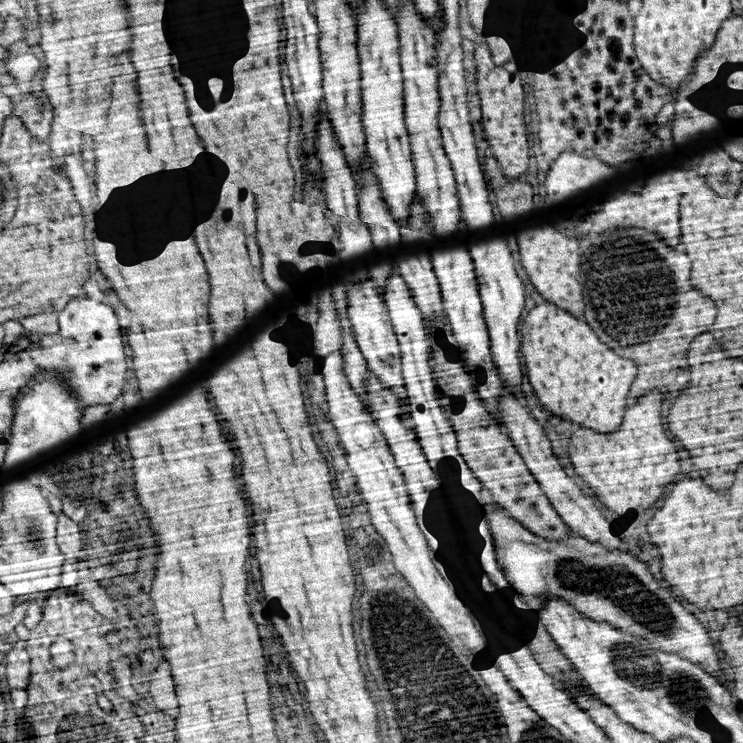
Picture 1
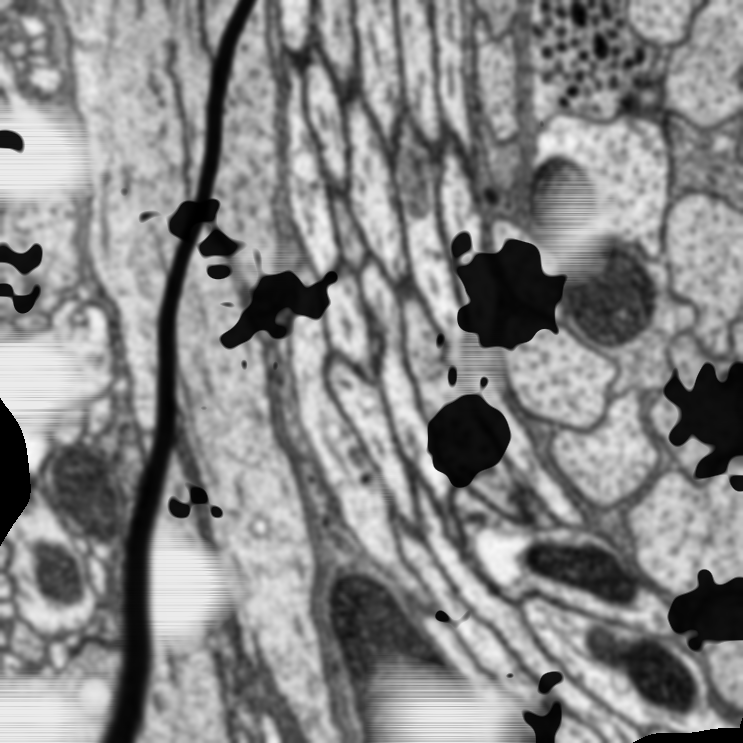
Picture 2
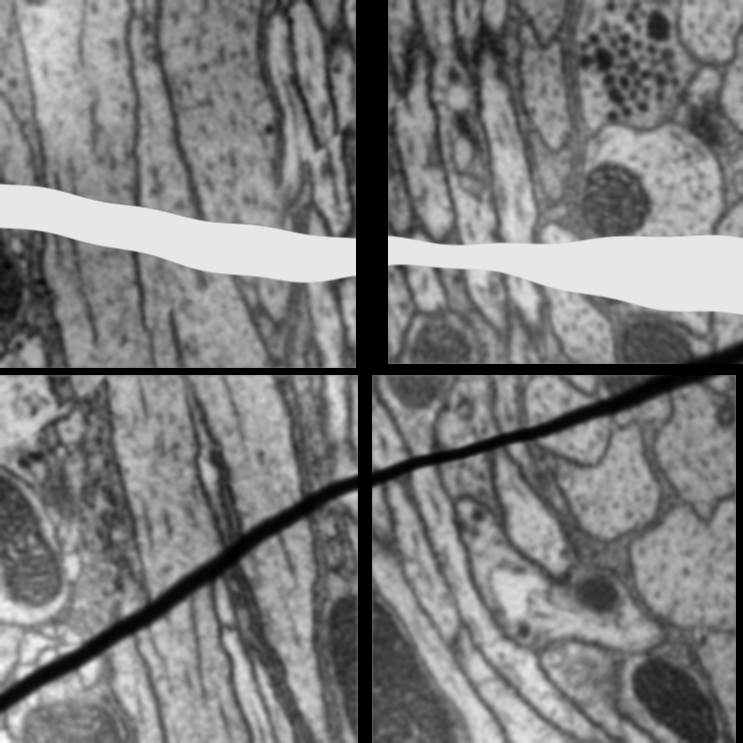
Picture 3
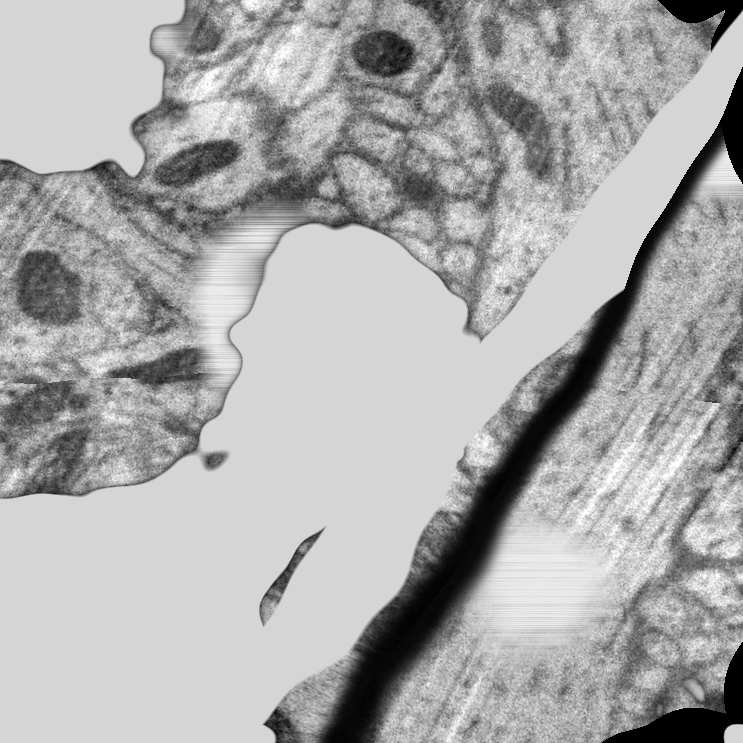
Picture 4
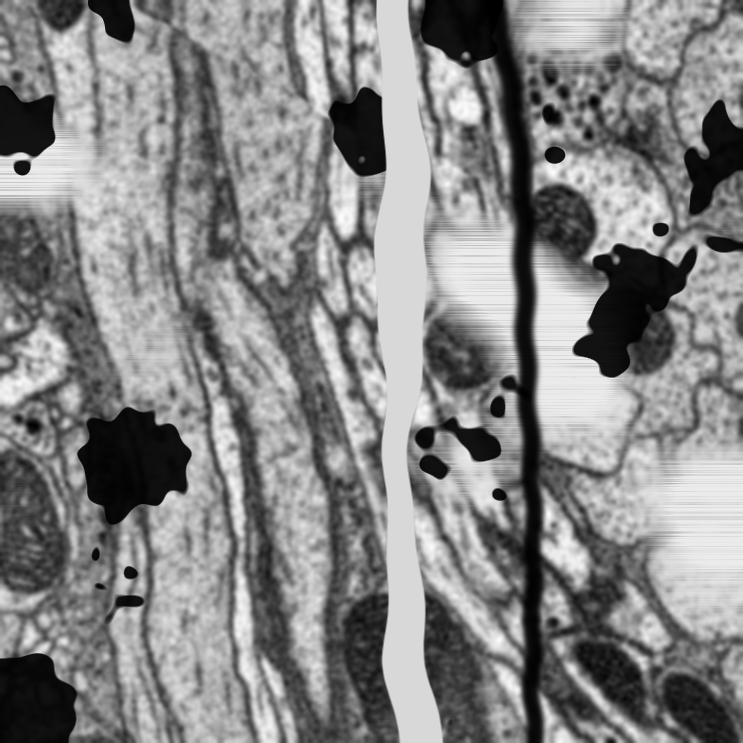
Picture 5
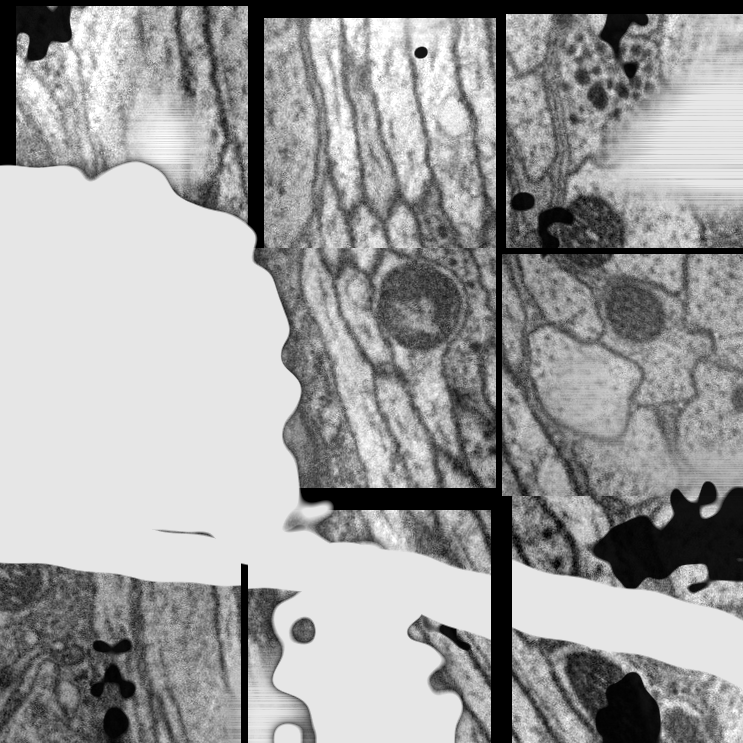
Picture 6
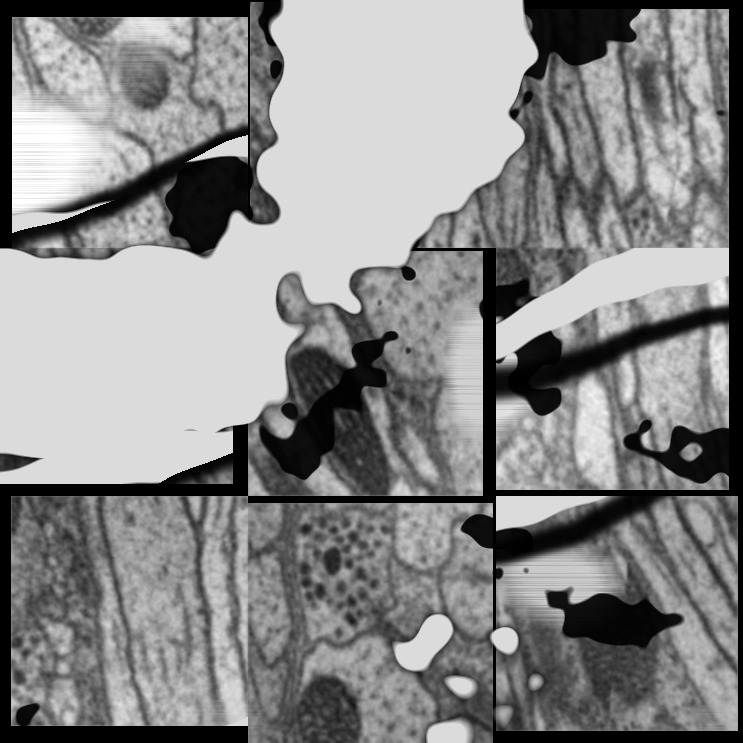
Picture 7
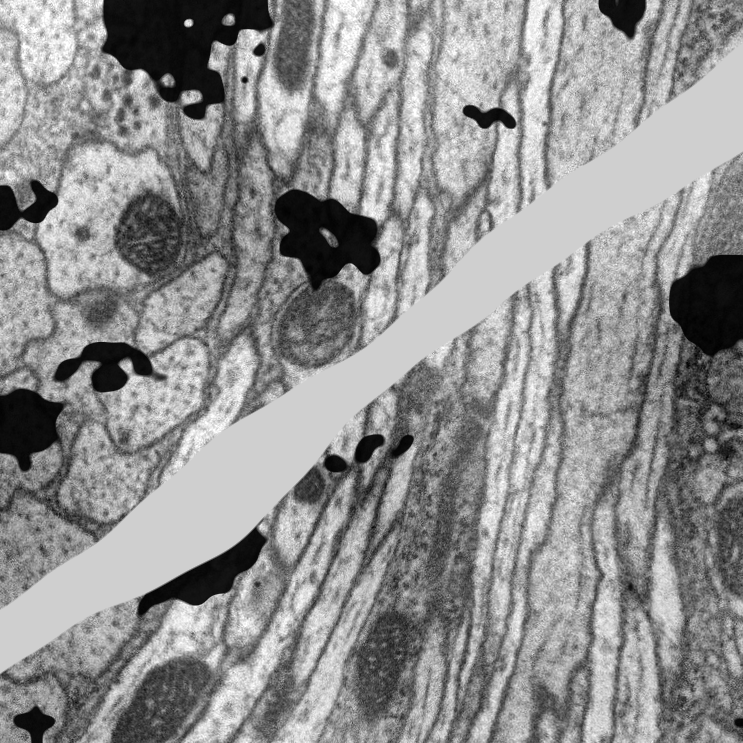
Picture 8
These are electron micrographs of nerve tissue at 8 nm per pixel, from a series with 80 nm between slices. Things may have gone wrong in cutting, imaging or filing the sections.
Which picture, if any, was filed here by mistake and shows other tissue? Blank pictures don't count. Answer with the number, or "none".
4

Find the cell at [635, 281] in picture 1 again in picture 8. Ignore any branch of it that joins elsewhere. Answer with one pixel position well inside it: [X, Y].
[97, 328]

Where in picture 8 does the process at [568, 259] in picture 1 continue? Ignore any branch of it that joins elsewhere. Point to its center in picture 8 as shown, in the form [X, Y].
[178, 310]

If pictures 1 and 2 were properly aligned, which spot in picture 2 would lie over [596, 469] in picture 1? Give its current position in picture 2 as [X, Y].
[575, 461]

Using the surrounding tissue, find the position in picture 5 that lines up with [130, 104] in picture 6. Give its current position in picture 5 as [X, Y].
[116, 126]

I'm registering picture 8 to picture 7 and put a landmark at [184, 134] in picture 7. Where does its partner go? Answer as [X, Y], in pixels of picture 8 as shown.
[61, 355]

